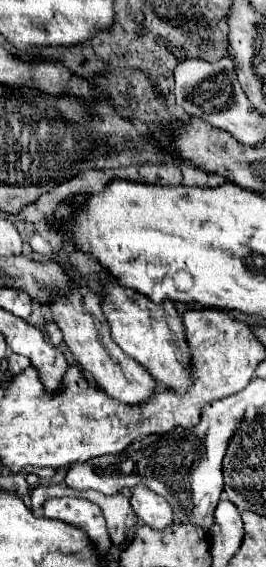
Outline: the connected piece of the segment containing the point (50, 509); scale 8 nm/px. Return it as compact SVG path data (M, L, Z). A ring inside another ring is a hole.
M61 497L61 499L49 499L43 505L43 517L59 519L65 523L71 523L83 531L99 545L99 549L107 551L111 547L111 539L105 529L105 517L101 509L87 501L77 497Z

